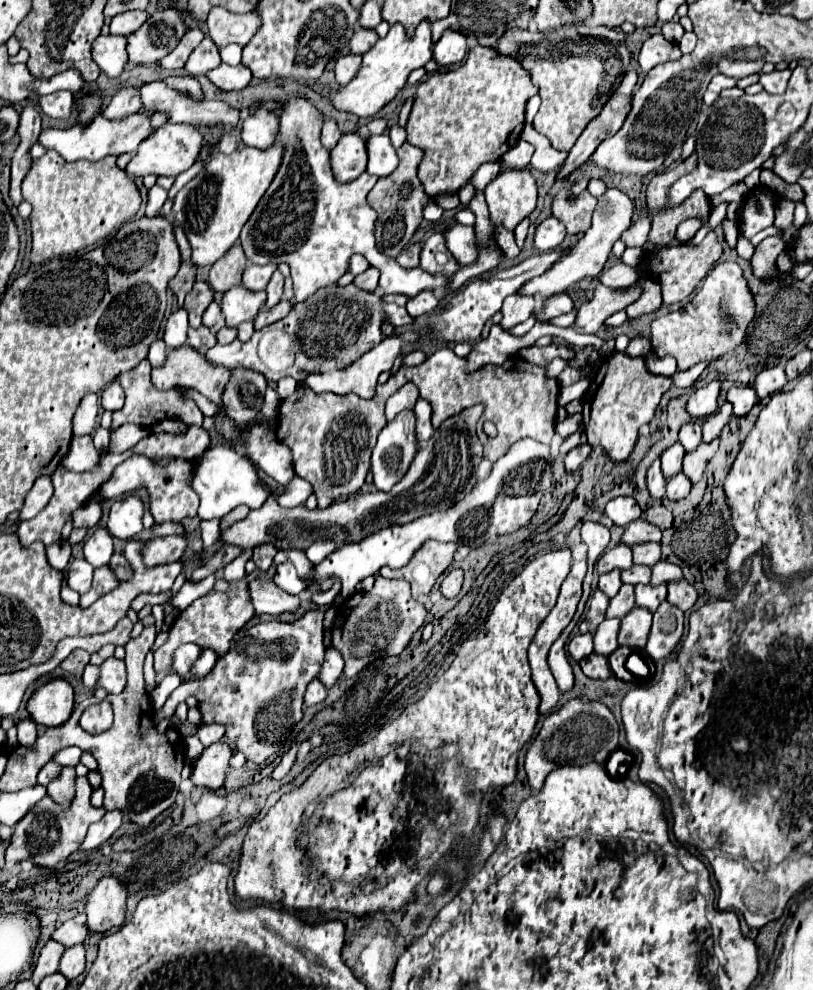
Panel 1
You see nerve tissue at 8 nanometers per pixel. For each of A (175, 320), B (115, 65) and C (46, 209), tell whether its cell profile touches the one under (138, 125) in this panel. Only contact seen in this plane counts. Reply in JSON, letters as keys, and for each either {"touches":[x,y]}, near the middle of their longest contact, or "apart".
{"A":"apart","B":"apart","C":{"touches":[79,159]}}

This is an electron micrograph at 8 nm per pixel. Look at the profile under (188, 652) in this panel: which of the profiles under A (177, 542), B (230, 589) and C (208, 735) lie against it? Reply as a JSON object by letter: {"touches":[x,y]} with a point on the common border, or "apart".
{"A":"apart","B":{"touches":[179,647]},"C":"apart"}

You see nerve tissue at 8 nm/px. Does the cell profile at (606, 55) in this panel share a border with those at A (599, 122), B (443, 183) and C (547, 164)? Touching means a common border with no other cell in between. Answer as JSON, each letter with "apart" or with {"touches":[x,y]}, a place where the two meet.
{"A":{"touches":[600,110]},"B":{"touches":[520,65]},"C":{"touches":[548,139]}}

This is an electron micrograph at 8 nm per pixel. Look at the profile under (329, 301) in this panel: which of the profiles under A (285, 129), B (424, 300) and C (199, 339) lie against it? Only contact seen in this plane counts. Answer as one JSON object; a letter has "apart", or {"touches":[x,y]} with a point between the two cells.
{"A":{"touches":[313,293]},"B":{"touches":[408,313]},"C":{"touches":[210,347]}}

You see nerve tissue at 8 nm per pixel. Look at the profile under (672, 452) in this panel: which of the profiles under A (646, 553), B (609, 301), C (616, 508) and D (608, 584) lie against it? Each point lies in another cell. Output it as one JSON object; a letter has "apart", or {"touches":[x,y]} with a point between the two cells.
{"A":"apart","B":"apart","C":"apart","D":"apart"}

